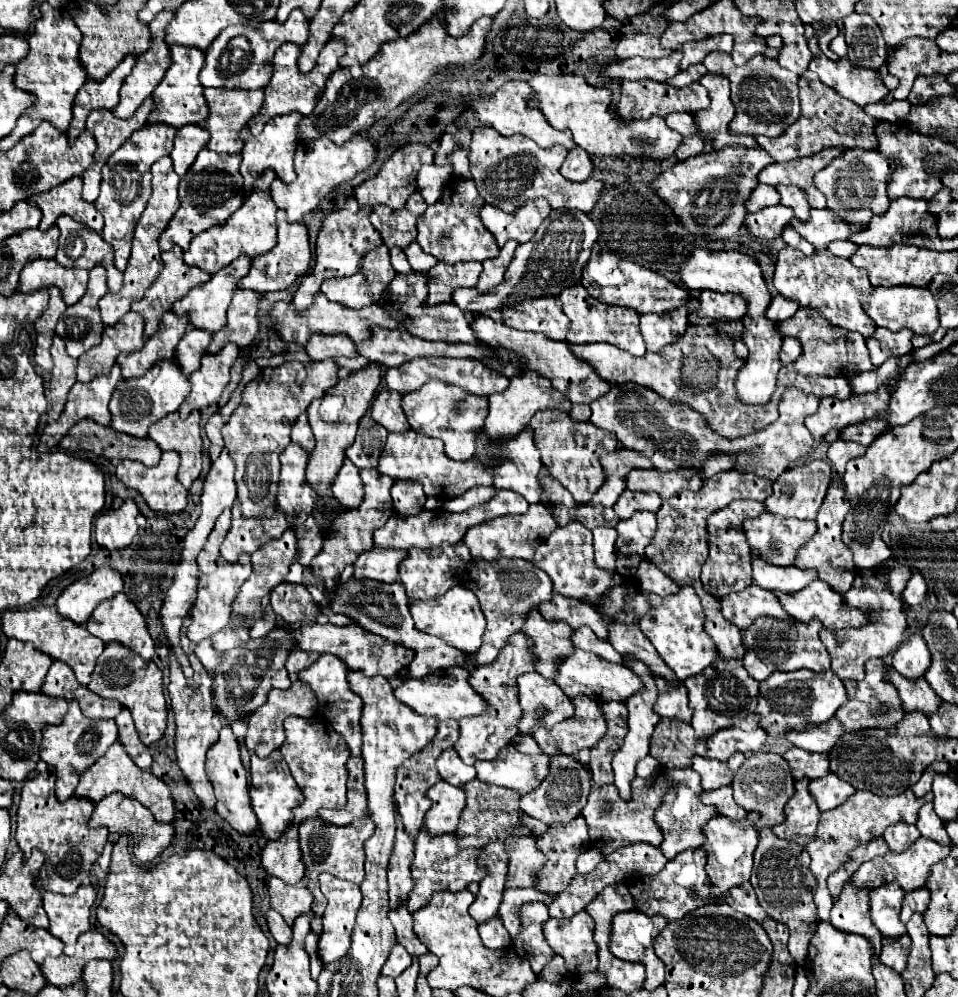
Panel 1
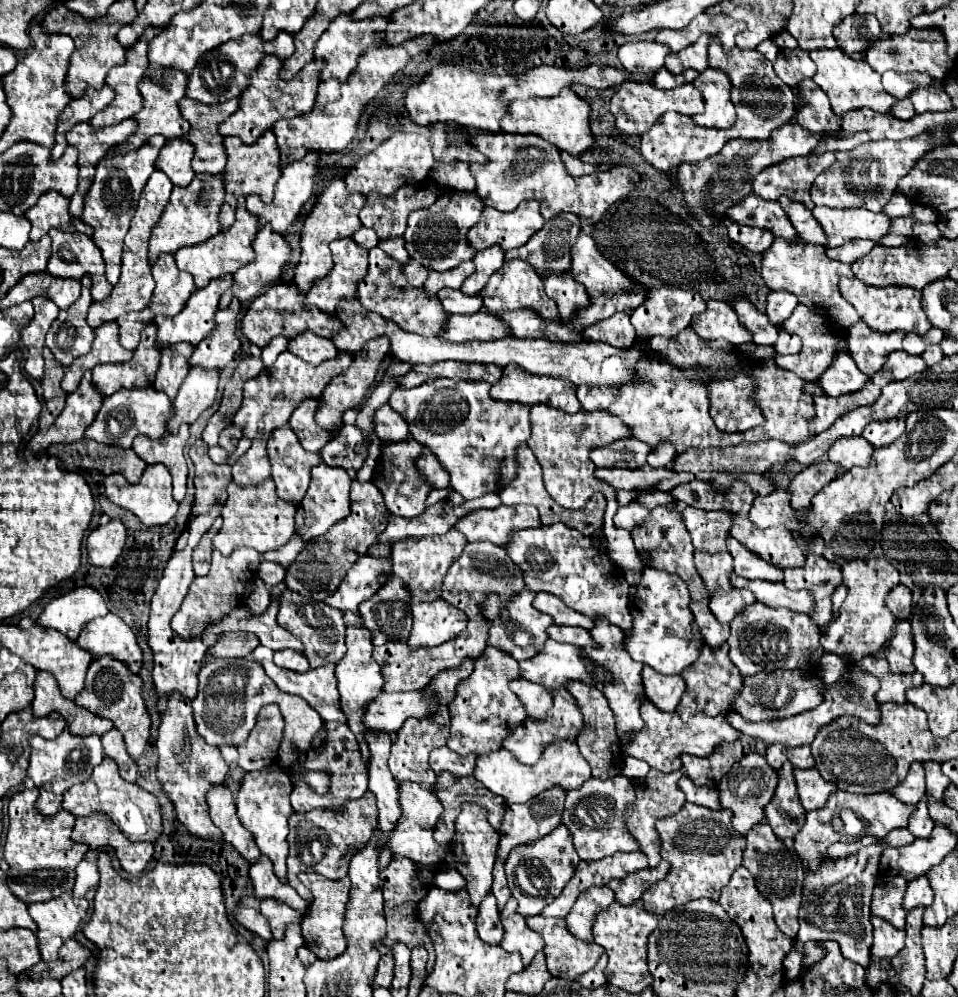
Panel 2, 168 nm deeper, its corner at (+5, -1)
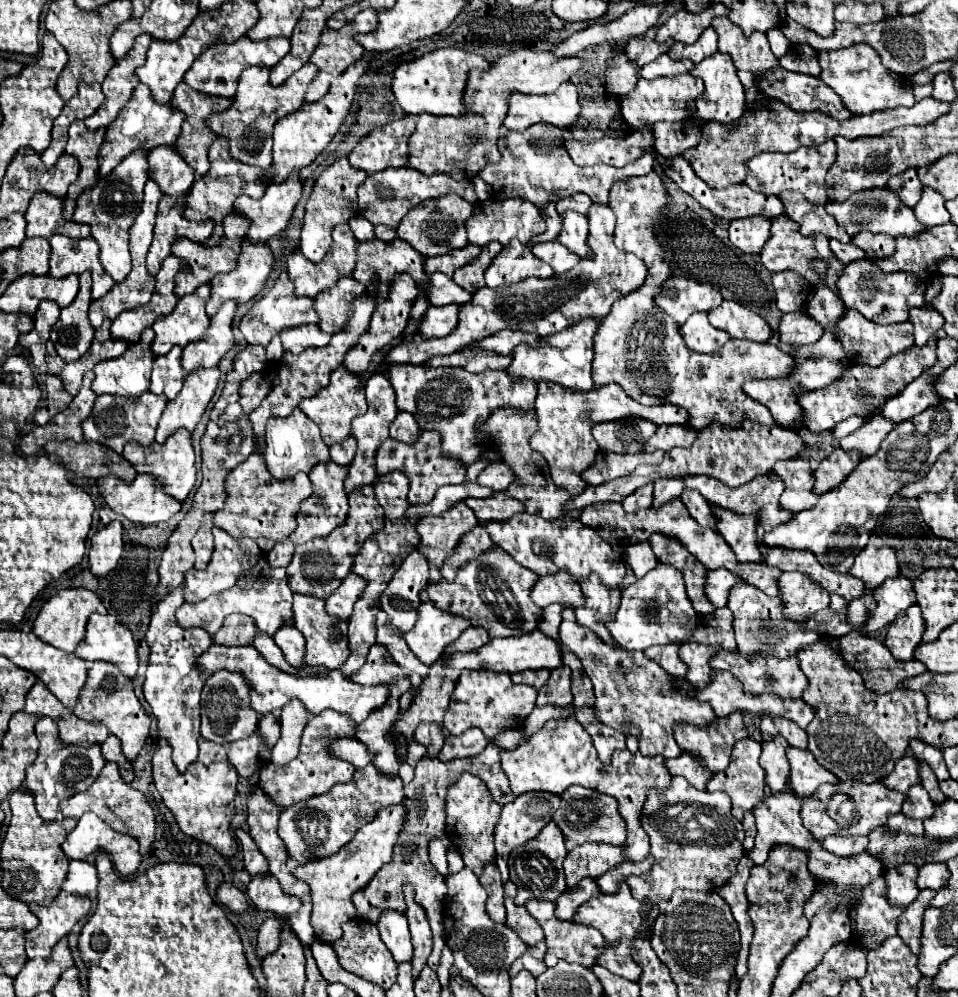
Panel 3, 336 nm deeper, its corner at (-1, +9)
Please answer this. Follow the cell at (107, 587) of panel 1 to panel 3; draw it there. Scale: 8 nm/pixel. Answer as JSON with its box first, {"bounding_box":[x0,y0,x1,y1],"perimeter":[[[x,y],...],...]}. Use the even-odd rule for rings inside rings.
{"bounding_box":[32,589,106,653],"perimeter":[[[64,589],[44,603],[44,607],[40,609],[40,613],[34,621],[32,631],[44,643],[48,643],[64,653],[72,653],[76,649],[76,645],[80,643],[80,639],[84,639],[84,629],[86,629],[86,621],[88,621],[90,613],[106,613],[106,607],[102,605],[102,601],[98,599],[96,593],[92,593],[88,589]]]}

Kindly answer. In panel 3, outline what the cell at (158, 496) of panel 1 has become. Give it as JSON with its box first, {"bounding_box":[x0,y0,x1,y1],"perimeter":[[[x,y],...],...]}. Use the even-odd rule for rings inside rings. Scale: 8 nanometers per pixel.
{"bounding_box":[98,475,182,527],"perimeter":[[[114,475],[104,477],[104,481],[98,483],[98,491],[114,513],[132,521],[136,527],[146,527],[160,521],[168,521],[172,515],[176,515],[182,509],[182,503],[164,495],[164,491],[160,491],[160,483],[156,483],[156,479],[152,479],[150,475],[136,475],[136,479],[130,485],[116,479]]]}

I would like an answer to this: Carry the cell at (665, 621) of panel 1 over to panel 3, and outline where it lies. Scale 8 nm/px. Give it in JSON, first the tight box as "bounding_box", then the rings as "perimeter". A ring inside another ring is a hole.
{"bounding_box":[606,563,698,651],"perimeter":[[[658,563],[656,569],[652,569],[646,577],[622,589],[620,607],[614,619],[606,619],[606,629],[620,647],[644,651],[652,645],[682,643],[692,633],[692,627],[696,627],[696,621],[698,615],[692,609],[692,603],[688,603],[680,571],[664,563]]]}

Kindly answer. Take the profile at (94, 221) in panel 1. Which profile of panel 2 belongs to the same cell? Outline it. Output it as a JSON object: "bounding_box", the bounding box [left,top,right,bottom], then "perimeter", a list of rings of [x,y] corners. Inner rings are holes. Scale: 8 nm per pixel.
{"bounding_box":[24,191,94,241],"perimeter":[[[56,191],[44,193],[38,199],[38,203],[24,213],[32,223],[30,239],[38,241],[44,233],[48,233],[50,227],[56,227],[56,229],[62,229],[62,231],[80,231],[80,233],[92,235],[94,227],[86,225],[78,217],[70,217],[68,205],[70,205],[70,199],[64,197],[64,195],[60,195]]]}

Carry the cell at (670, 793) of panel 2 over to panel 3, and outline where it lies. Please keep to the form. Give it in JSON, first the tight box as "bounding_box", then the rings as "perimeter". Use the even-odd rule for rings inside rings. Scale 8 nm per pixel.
{"bounding_box":[502,719,668,861],"perimeter":[[[570,719],[548,721],[544,727],[534,733],[528,741],[524,741],[514,751],[502,753],[502,769],[510,779],[510,789],[514,795],[522,795],[528,791],[546,791],[552,795],[562,795],[562,791],[570,783],[578,783],[586,789],[592,789],[602,795],[610,795],[618,801],[618,811],[626,821],[626,843],[624,843],[624,859],[640,861],[650,855],[648,851],[648,835],[640,827],[640,811],[646,799],[648,789],[652,787],[668,787],[668,769],[664,767],[664,759],[646,757],[642,753],[630,753],[628,749],[616,751],[610,763],[602,763],[592,745],[592,737],[582,729],[582,725]]]}

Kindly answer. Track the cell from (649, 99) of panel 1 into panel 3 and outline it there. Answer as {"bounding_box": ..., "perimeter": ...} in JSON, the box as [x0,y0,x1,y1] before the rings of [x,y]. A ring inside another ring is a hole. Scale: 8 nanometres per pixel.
{"bounding_box":[620,73,704,127],"perimeter":[[[690,73],[678,77],[656,77],[652,81],[640,79],[636,89],[628,93],[624,99],[620,99],[620,113],[628,127],[642,127],[644,123],[656,123],[656,121],[684,121],[696,111],[694,99],[702,91],[704,91],[702,79],[692,77]]]}

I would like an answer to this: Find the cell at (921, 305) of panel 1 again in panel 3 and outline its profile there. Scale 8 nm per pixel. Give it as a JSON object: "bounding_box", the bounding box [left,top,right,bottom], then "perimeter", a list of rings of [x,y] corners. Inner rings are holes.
{"bounding_box":[838,259,924,325],"perimeter":[[[858,259],[844,267],[838,281],[838,297],[842,299],[846,309],[854,309],[862,313],[868,321],[888,325],[888,323],[904,323],[908,321],[908,311],[912,307],[924,305],[924,281],[916,275],[908,275],[906,271],[896,271],[892,275],[884,275],[870,259]]]}

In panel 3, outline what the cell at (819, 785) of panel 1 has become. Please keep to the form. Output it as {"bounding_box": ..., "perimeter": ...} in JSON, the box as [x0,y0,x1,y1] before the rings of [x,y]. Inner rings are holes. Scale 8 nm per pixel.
{"bounding_box":[786,747,838,797],"perimeter":[[[788,747],[786,757],[790,763],[790,775],[788,775],[788,787],[798,797],[808,797],[812,791],[816,791],[822,783],[836,783],[838,777],[826,771],[812,759],[812,753],[806,749]]]}

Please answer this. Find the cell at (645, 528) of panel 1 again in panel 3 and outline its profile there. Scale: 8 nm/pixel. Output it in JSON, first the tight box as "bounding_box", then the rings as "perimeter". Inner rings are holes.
{"bounding_box":[622,483,654,511],"perimeter":[[[648,483],[648,485],[644,485],[644,487],[638,487],[632,495],[628,495],[624,501],[622,501],[622,505],[624,505],[624,509],[626,511],[640,511],[640,509],[648,509],[650,505],[652,505],[652,499],[654,499],[654,495],[652,495],[652,483]]]}

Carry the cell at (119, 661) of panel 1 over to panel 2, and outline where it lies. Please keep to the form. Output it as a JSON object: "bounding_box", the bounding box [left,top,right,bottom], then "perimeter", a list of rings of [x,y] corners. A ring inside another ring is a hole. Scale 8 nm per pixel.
{"bounding_box":[74,655,152,759],"perimeter":[[[112,655],[96,657],[88,669],[86,687],[74,701],[78,705],[90,709],[96,715],[110,719],[114,723],[114,727],[118,727],[122,731],[130,757],[138,759],[142,755],[142,751],[146,749],[148,739],[150,739],[152,721],[150,721],[148,709],[146,709],[146,701],[142,697],[142,679],[140,679],[140,675],[132,673],[126,663],[114,659]]]}

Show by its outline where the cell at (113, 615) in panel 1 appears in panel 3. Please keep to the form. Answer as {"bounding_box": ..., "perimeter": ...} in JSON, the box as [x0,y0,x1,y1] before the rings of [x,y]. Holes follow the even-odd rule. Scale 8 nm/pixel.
{"bounding_box":[74,615,138,677],"perimeter":[[[90,615],[86,635],[74,655],[84,661],[114,663],[124,677],[134,677],[138,671],[138,653],[132,633],[112,615]]]}

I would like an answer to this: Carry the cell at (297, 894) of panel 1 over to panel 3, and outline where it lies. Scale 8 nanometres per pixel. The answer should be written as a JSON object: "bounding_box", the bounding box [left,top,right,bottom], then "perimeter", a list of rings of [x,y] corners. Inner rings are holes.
{"bounding_box":[256,917,280,961],"perimeter":[[[270,917],[262,923],[260,931],[258,931],[258,939],[256,939],[256,957],[258,961],[264,961],[270,953],[274,953],[278,949],[280,943],[280,923],[276,917]]]}

